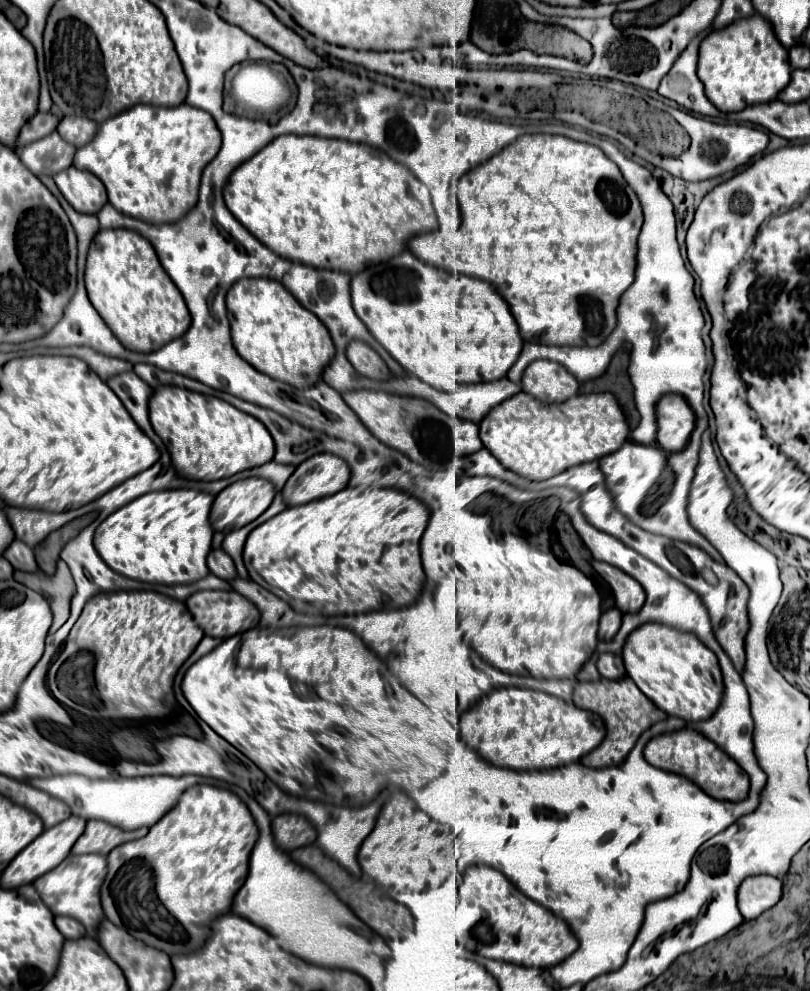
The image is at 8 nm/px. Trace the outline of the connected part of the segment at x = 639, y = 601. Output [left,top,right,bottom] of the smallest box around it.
[593,560,645,612]

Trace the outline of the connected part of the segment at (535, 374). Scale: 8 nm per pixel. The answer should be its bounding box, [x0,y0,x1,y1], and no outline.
[521,360,579,402]

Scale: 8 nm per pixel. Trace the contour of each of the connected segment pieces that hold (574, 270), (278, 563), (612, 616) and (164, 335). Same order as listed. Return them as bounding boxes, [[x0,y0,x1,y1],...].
[[407,134,643,346],[245,488,429,614],[599,608,621,640],[85,230,191,352]]

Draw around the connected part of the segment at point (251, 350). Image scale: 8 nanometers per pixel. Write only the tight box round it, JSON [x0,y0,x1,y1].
[227,280,335,388]

